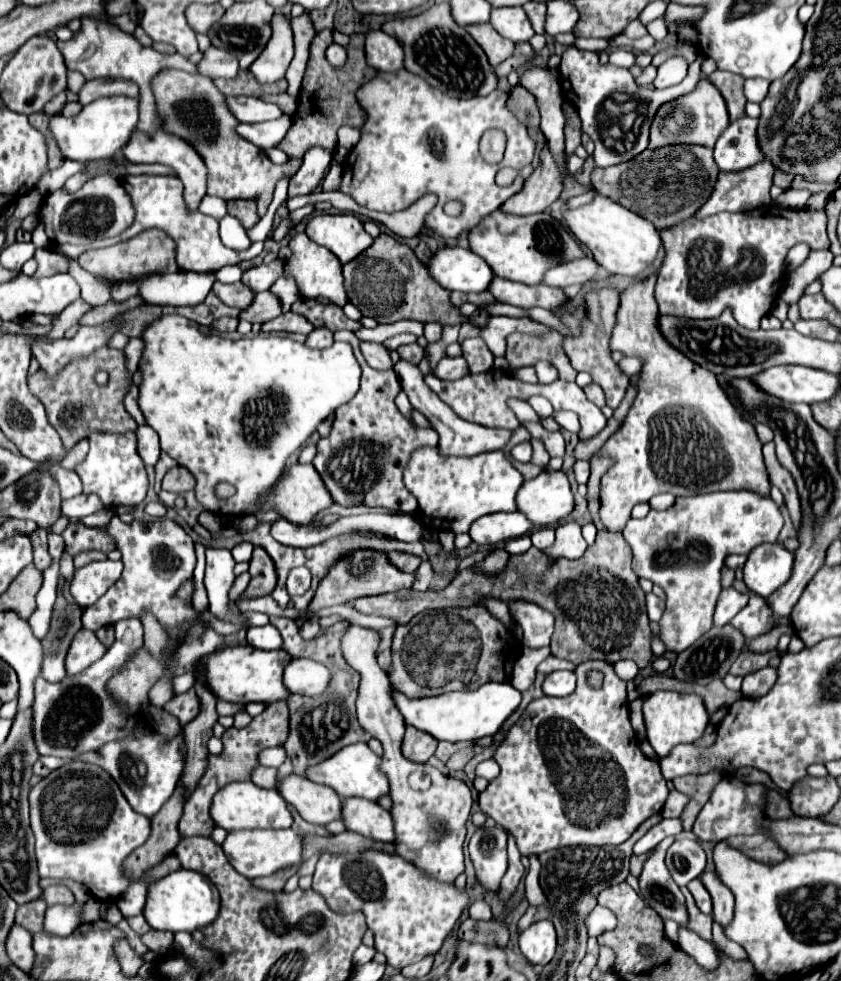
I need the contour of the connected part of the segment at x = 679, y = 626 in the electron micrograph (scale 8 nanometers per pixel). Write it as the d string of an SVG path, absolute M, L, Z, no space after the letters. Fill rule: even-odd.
M711 492L697 496L679 496L675 504L663 512L651 510L643 520L629 520L623 538L633 548L633 572L639 578L649 578L665 590L665 612L659 620L659 638L671 652L681 652L699 640L713 626L715 602L721 592L721 568L729 554L749 554L755 546L765 542L777 542L783 528L783 516L779 506L769 498L755 492Z

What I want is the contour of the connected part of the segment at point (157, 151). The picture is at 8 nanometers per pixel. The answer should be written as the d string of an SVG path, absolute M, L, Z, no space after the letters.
M135 130L133 138L129 138L129 142L121 148L121 152L133 164L155 164L155 162L159 162L159 164L167 164L167 166L175 168L179 174L179 180L185 186L185 202L189 204L191 210L197 210L201 198L205 196L205 188L207 188L207 166L205 166L203 158L197 154L197 150L193 150L191 144L187 144L185 140L173 136L165 130L157 130L151 136Z

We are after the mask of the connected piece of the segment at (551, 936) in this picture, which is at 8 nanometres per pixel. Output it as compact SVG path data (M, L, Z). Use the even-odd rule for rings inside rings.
M551 920L533 922L527 930L523 930L519 936L519 946L531 964L549 964L557 948L557 936Z

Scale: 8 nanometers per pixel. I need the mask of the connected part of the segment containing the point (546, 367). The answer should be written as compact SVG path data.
M537 362L535 370L537 370L541 384L551 384L551 382L557 380L557 370L549 362Z

